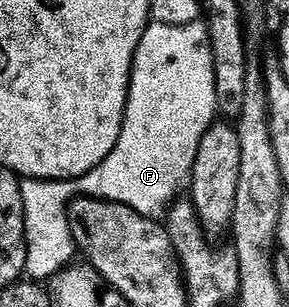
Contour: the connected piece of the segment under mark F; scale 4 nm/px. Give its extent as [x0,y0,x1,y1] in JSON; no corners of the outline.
[19,20,216,280]

